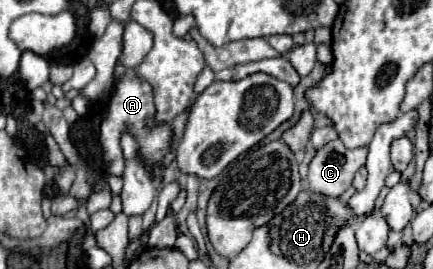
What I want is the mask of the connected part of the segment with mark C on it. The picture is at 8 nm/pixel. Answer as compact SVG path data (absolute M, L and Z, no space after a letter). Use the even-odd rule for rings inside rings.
M341 139L329 141L325 147L317 149L309 163L307 191L325 197L339 197L353 181L359 167L365 165L367 147L349 149Z

